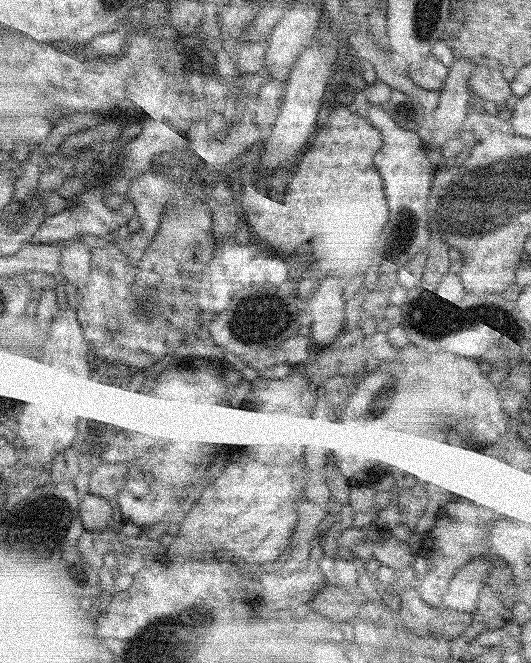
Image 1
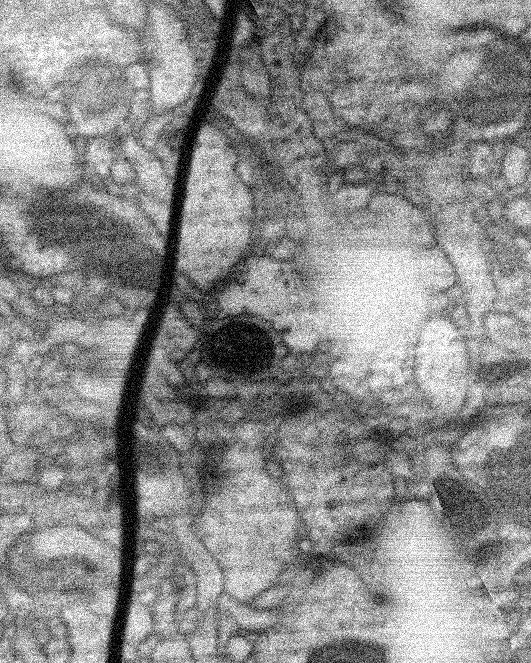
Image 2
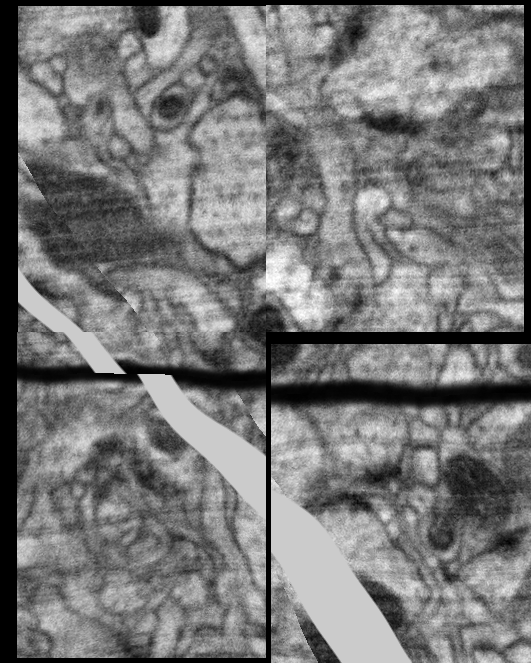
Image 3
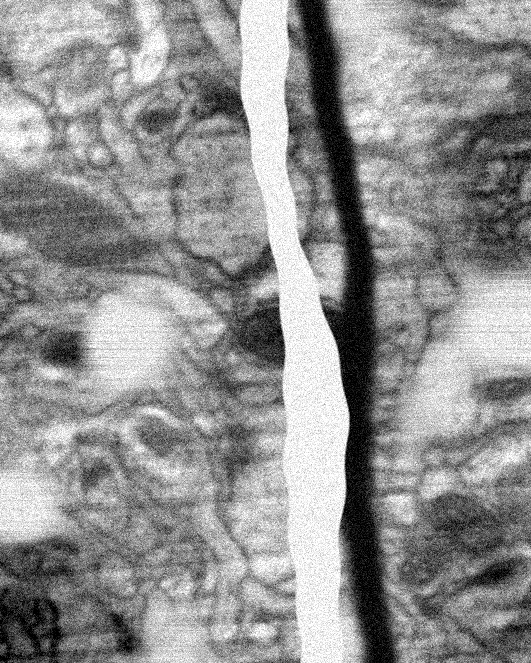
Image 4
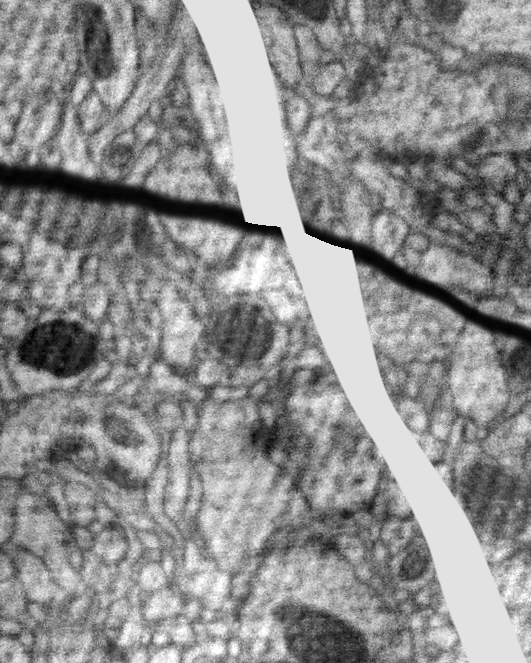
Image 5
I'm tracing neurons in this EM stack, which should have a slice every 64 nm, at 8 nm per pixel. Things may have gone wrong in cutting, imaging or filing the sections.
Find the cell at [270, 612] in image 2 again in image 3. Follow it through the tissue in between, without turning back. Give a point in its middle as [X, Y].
[256, 608]

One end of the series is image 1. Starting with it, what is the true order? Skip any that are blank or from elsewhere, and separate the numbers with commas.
1, 5, 3, 4, 2

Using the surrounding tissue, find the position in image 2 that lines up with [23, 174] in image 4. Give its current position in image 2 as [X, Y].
[51, 192]

